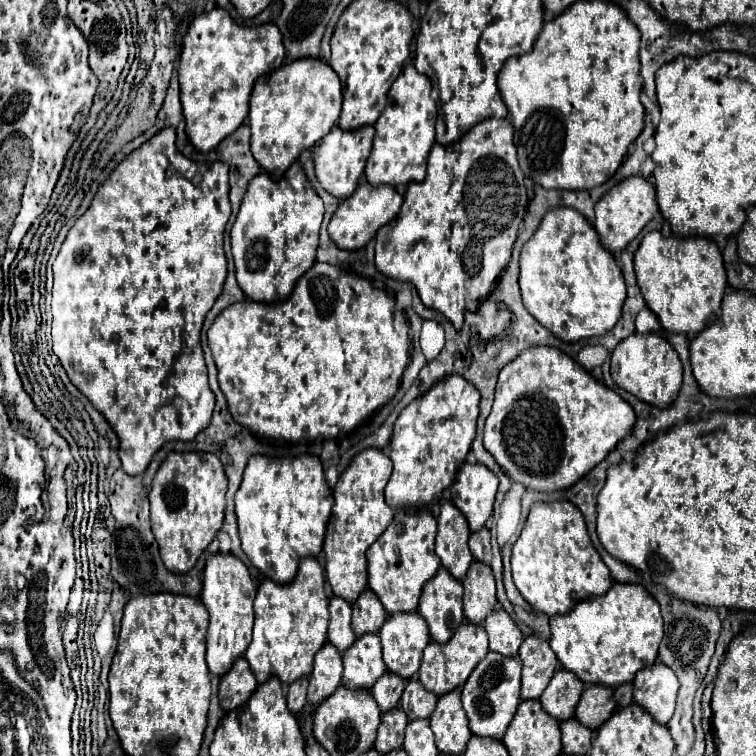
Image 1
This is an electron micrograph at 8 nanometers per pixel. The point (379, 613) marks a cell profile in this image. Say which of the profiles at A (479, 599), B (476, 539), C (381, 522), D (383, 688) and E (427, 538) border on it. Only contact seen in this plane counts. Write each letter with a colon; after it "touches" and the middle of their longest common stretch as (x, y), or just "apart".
A: apart
B: apart
C: touches (359, 594)
D: apart
E: touches (379, 600)

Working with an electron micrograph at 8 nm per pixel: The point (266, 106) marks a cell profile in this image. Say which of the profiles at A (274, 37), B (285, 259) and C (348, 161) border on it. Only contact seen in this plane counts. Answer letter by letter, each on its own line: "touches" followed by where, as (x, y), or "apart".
A: touches (253, 86)
B: touches (282, 177)
C: touches (323, 136)

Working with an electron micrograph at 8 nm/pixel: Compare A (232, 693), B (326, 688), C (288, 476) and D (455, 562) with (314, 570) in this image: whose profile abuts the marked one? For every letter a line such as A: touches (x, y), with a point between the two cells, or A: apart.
A: touches (251, 669)
B: touches (314, 657)
C: touches (295, 574)
D: apart

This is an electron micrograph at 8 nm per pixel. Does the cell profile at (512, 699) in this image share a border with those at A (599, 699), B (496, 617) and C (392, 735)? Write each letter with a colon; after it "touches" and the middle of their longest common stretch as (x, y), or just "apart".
A: apart
B: touches (502, 654)
C: apart

